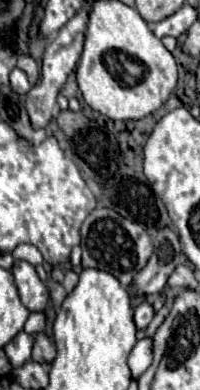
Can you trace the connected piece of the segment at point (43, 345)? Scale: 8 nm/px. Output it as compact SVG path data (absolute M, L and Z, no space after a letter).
M39 333L35 337L35 345L33 345L33 357L41 363L51 363L55 361L55 345L49 341L49 337L45 333Z

